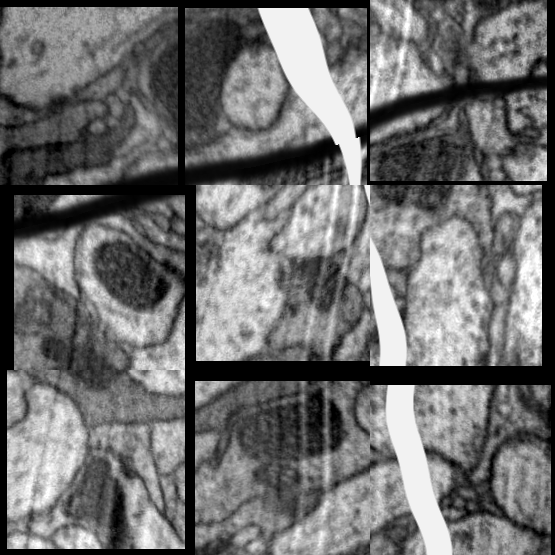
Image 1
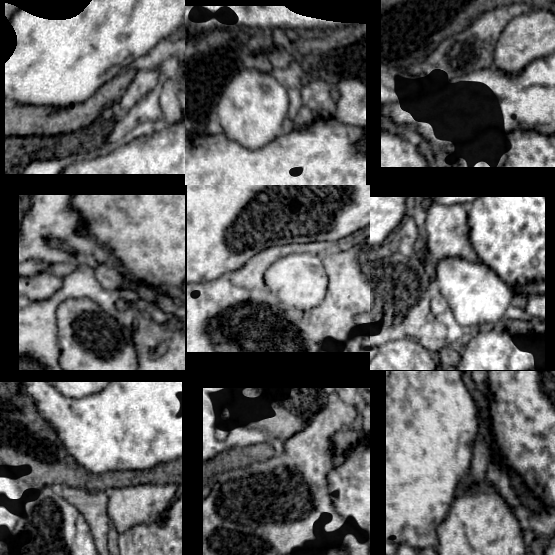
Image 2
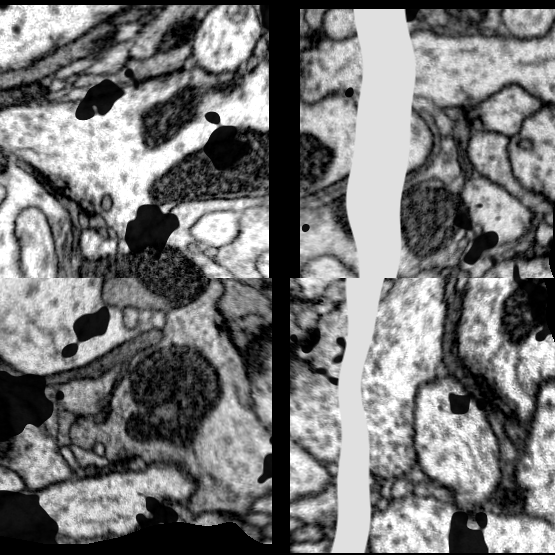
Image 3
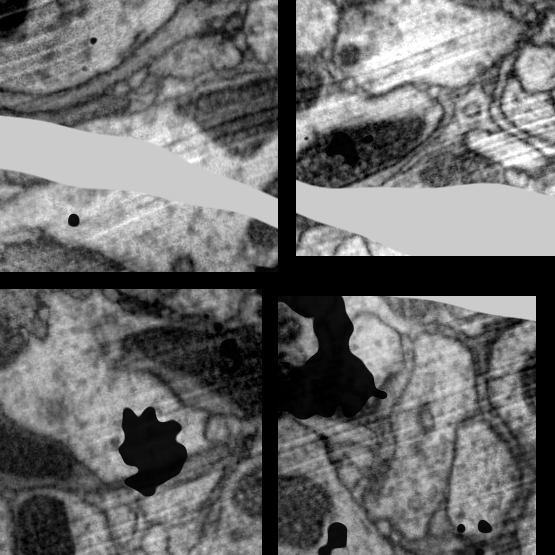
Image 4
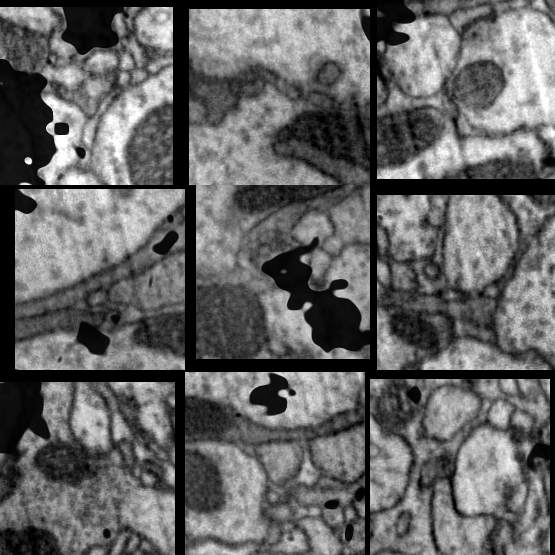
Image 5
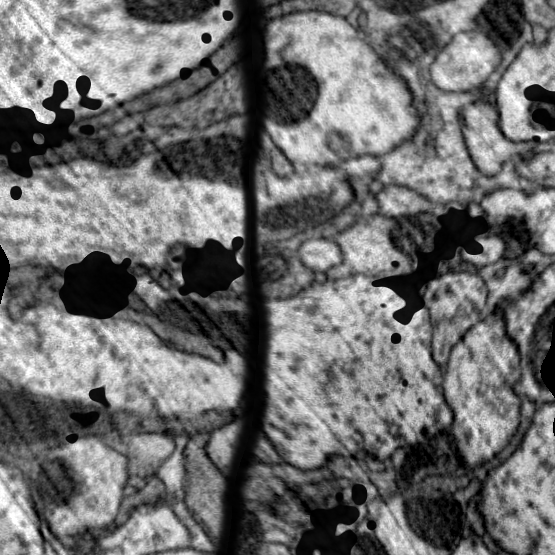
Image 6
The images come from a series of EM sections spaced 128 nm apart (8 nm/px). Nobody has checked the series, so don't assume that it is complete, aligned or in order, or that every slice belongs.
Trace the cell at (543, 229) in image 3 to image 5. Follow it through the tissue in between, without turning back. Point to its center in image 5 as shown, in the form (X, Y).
(101, 62)

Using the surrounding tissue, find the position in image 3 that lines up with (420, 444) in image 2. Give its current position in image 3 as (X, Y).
(382, 377)

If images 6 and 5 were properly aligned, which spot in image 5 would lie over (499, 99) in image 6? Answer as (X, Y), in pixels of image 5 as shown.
(462, 465)

